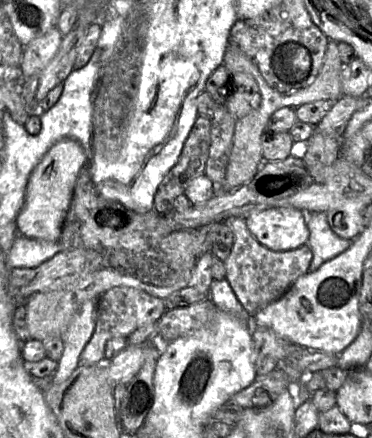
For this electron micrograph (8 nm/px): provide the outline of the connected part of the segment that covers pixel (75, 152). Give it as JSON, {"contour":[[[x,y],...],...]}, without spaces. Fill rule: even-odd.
{"contour":[[[64,138],[49,149],[29,176],[24,205],[16,220],[19,234],[34,239],[59,241],[77,177],[86,164],[87,155],[75,139]]]}

